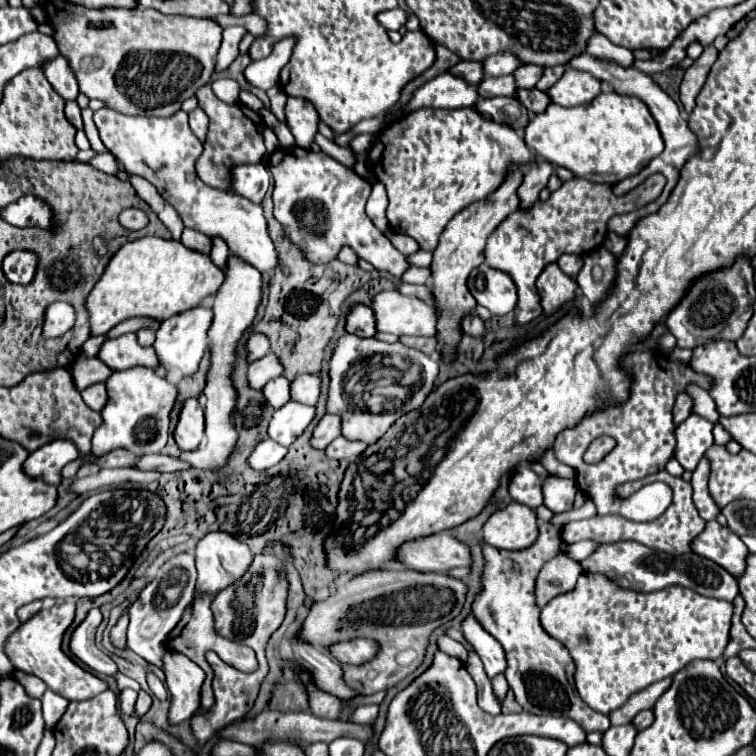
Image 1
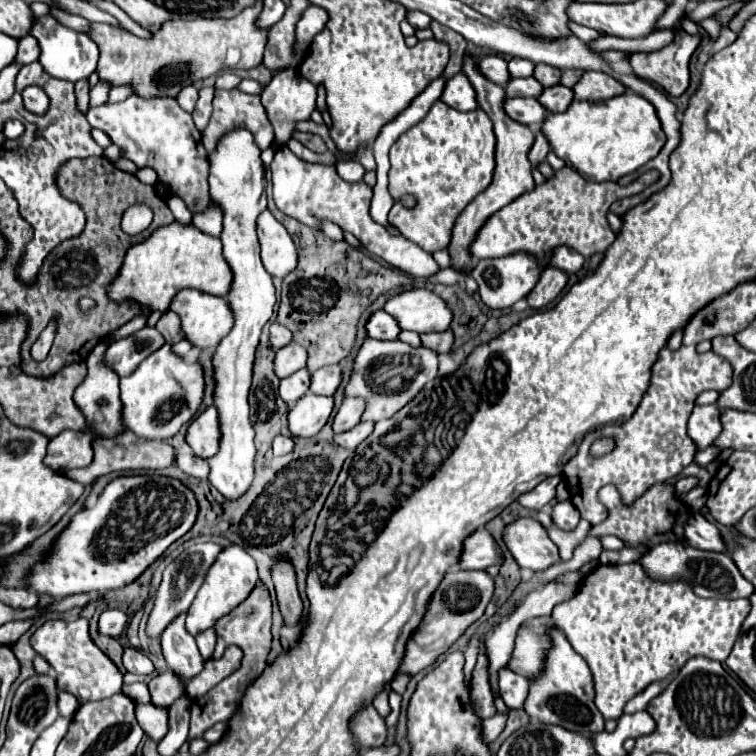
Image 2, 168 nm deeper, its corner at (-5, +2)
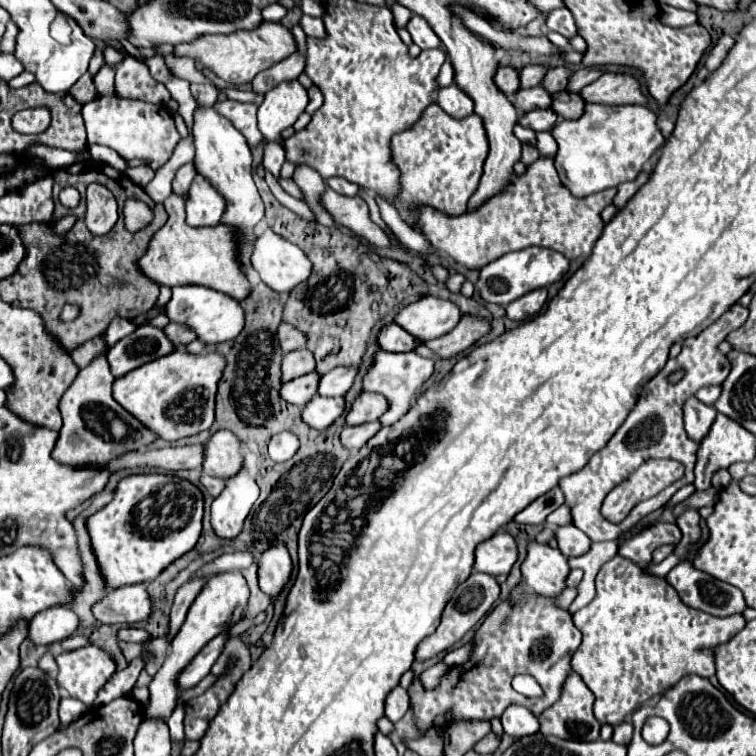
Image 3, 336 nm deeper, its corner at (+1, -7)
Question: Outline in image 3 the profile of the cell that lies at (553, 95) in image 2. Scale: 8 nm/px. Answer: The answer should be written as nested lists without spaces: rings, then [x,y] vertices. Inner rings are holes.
[[[561,91],[557,95],[553,95],[553,105],[551,109],[561,115],[563,119],[577,119],[581,117],[581,113],[585,111],[585,101],[579,93],[569,93],[569,91]]]

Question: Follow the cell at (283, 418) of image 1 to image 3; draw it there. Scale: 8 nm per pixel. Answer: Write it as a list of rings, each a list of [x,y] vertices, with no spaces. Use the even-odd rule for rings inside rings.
[[[313,397],[303,409],[303,421],[313,429],[329,427],[345,409],[343,397]]]

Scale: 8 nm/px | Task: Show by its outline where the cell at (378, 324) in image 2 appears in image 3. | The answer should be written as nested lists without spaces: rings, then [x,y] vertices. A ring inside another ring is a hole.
[[[391,323],[391,325],[387,325],[379,331],[377,343],[385,351],[403,351],[403,353],[407,353],[407,351],[415,351],[415,347],[421,341],[417,341],[417,337],[413,337],[411,333],[401,329],[397,323]]]

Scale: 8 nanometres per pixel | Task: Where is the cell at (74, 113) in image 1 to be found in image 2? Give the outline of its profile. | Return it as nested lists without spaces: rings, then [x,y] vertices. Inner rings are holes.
[[[79,80],[77,84],[75,84],[75,96],[77,99],[77,108],[84,115],[87,113],[89,108],[89,84],[87,84],[87,80]]]

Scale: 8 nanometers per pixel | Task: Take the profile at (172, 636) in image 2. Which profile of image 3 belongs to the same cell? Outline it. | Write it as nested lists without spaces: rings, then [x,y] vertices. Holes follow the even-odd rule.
[[[195,575],[191,577],[175,595],[175,601],[173,601],[173,609],[171,609],[171,623],[169,623],[169,637],[167,639],[173,639],[173,635],[179,631],[179,627],[183,625],[185,621],[185,615],[191,607],[191,603],[195,601],[195,597],[199,595],[199,591],[203,589],[203,585],[207,583],[209,577],[205,575]]]

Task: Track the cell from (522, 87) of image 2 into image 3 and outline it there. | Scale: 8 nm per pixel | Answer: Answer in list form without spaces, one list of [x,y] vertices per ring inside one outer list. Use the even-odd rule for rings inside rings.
[[[529,87],[529,89],[519,89],[515,93],[515,99],[513,99],[513,105],[517,107],[519,113],[527,113],[527,111],[533,111],[533,109],[549,109],[551,107],[551,95],[541,87]]]

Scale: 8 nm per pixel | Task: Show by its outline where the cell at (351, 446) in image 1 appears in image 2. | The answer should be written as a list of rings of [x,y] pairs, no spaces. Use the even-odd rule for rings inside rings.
[[[361,422],[357,424],[353,430],[347,430],[339,436],[335,436],[335,442],[341,446],[341,448],[349,448],[349,450],[355,450],[367,436],[371,436],[373,432],[373,424],[371,422]]]

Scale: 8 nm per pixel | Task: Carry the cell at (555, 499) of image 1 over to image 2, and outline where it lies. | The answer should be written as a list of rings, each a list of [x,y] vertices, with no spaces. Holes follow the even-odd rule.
[[[563,500],[563,502],[555,504],[551,516],[553,516],[553,522],[555,522],[559,528],[563,528],[563,530],[575,528],[577,522],[579,522],[579,518],[581,518],[579,512],[575,512],[571,500]]]

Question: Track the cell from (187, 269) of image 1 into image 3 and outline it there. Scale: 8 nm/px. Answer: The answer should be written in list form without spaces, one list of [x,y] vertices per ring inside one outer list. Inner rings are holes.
[[[171,193],[165,199],[163,205],[165,205],[165,209],[169,213],[169,219],[155,233],[155,237],[149,243],[147,253],[139,259],[141,271],[147,277],[151,277],[153,281],[157,281],[159,285],[169,285],[169,287],[175,287],[175,285],[205,285],[205,287],[217,289],[221,293],[227,293],[237,301],[245,299],[249,295],[249,279],[247,279],[247,275],[245,275],[245,271],[243,271],[243,267],[239,263],[239,237],[237,237],[237,231],[233,227],[227,227],[227,225],[189,227],[185,223],[185,201],[187,201],[187,195],[177,195],[177,193]]]

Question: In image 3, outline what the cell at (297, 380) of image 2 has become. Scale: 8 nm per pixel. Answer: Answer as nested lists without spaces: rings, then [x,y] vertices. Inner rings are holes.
[[[313,371],[309,375],[301,375],[297,379],[291,379],[281,385],[281,397],[287,403],[303,407],[305,403],[309,403],[317,395],[317,381],[319,379],[321,379],[321,375],[317,371]]]

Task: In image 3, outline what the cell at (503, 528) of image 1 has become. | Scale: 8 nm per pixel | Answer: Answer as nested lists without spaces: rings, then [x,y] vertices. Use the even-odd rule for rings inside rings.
[[[533,541],[529,543],[529,553],[521,565],[521,573],[531,591],[553,599],[565,589],[569,565],[559,549]]]

